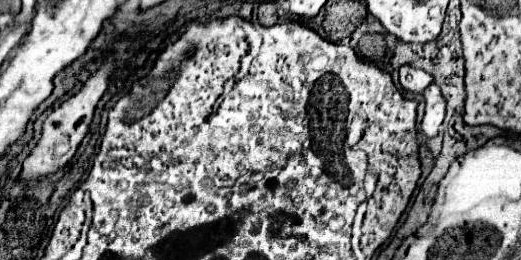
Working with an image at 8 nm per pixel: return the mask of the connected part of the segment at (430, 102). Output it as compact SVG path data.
M431 83L425 91L423 91L423 97L425 97L425 117L423 117L423 123L421 123L421 129L423 133L431 139L439 133L439 125L443 123L443 117L445 117L445 99L441 95L441 89Z

